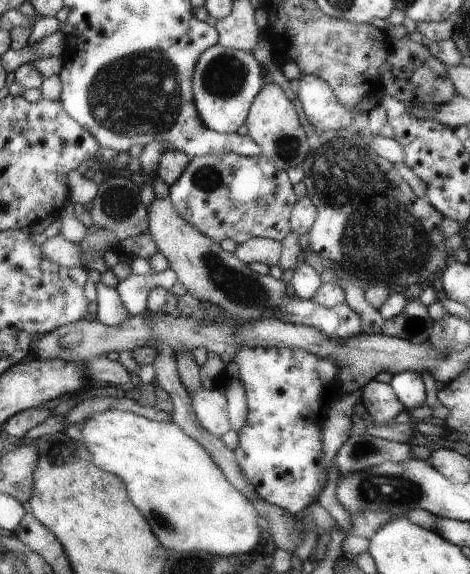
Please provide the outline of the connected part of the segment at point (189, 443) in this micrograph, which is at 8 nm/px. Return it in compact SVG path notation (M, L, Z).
M106 410L90 416L78 430L84 438L80 441L92 454L92 462L101 470L116 474L126 484L128 492L132 492L132 500L136 500L136 508L152 520L156 536L164 540L164 548L180 552L204 550L220 556L250 555L256 551L262 535L260 514L252 502L228 482L216 460L212 460L208 448L188 436L179 425L170 420L152 421L129 411Z

